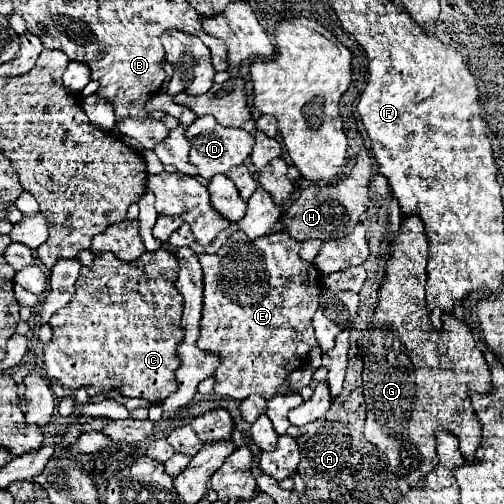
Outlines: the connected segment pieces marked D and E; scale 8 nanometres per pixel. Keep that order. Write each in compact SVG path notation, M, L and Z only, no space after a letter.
M211 115L197 117L185 129L187 129L187 139L191 141L191 163L199 169L199 175L205 179L211 179L217 173L227 173L231 167L243 165L255 145L255 137L251 137L251 133L235 127L223 127Z
M237 231L217 253L199 255L199 263L205 273L205 303L197 345L199 349L215 353L221 359L221 365L215 371L213 387L219 397L241 401L251 393L257 393L265 399L293 393L287 385L291 369L305 365L309 351L319 345L311 319L319 307L321 275L315 265L301 261L299 249L301 243L289 237L287 231L277 231L257 239L249 239L245 233Z

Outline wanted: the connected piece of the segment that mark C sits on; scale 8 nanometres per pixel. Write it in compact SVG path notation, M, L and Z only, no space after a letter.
M167 249L143 253L131 263L119 261L113 253L97 255L93 267L81 269L73 299L49 319L49 325L53 327L53 341L45 345L47 375L59 381L63 387L89 387L89 395L97 395L99 391L107 389L119 391L125 397L161 403L175 393L179 387L175 379L175 369L179 369L177 343L183 341L183 295L175 289L177 273L179 263Z

